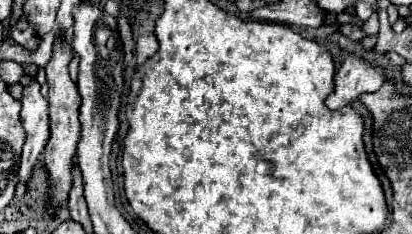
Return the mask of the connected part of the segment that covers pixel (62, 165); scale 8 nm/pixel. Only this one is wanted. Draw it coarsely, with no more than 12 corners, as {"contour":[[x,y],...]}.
{"contour":[[59,33],[45,65],[51,139],[43,161],[51,203],[71,187],[81,95],[69,77],[73,49]]}

